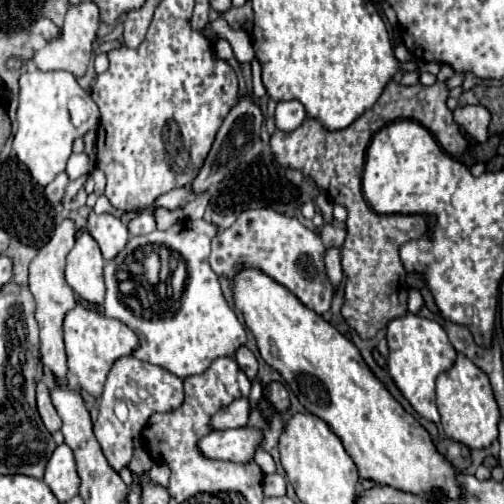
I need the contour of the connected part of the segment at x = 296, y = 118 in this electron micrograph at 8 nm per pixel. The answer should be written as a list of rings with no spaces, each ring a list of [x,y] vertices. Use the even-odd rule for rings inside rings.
[[[279,101],[275,109],[275,127],[289,133],[305,121],[305,109],[299,101]]]

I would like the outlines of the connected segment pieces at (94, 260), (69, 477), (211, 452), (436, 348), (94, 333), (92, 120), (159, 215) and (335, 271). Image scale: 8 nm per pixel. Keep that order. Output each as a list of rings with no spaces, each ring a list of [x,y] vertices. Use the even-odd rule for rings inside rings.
[[[89,231],[77,235],[75,247],[67,255],[67,283],[71,289],[89,303],[103,303],[105,285],[103,285],[103,255],[97,241]]]
[[[61,445],[53,451],[43,481],[49,485],[59,503],[71,501],[79,493],[79,475],[75,469],[75,457],[67,445]]]
[[[227,429],[227,431],[211,431],[197,441],[197,449],[203,457],[223,459],[235,463],[247,463],[253,459],[255,447],[261,441],[261,431],[257,429]]]
[[[407,313],[405,317],[397,317],[387,325],[387,347],[387,369],[397,389],[423,419],[439,423],[439,411],[435,405],[435,379],[439,373],[451,369],[457,359],[457,353],[451,347],[443,327],[435,321]]]
[[[81,303],[67,313],[63,331],[65,331],[65,351],[67,351],[69,373],[73,373],[81,389],[93,395],[95,399],[101,397],[107,373],[111,371],[115,361],[119,361],[121,357],[133,355],[133,351],[139,347],[137,335],[125,323],[121,323],[119,319],[105,317],[99,311],[87,309]]]
[[[29,69],[27,73],[21,75],[19,79],[21,93],[19,93],[19,109],[17,109],[17,133],[13,137],[13,149],[27,165],[31,171],[31,177],[41,185],[49,185],[59,173],[65,171],[65,165],[71,155],[71,145],[77,137],[83,137],[87,131],[95,131],[99,125],[99,109],[93,103],[91,95],[81,89],[77,79],[69,71],[39,71],[39,69]]]
[[[155,209],[155,211],[151,211],[153,215],[155,215],[155,219],[157,219],[157,229],[159,231],[165,231],[165,229],[169,229],[171,225],[177,225],[179,221],[183,221],[185,217],[183,217],[183,211],[181,209]]]
[[[327,249],[325,267],[327,267],[329,281],[331,281],[333,289],[337,291],[339,285],[341,285],[341,279],[343,279],[343,271],[341,271],[341,253],[339,253],[339,249]]]

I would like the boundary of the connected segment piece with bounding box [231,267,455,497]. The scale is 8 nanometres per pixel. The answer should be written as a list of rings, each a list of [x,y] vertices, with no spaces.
[[[239,269],[231,277],[231,291],[233,303],[255,335],[265,363],[277,369],[299,403],[323,419],[343,441],[361,477],[423,495],[427,495],[431,485],[443,485],[443,489],[451,489],[451,497],[455,497],[455,481],[451,481],[455,469],[451,463],[435,449],[429,433],[415,417],[405,413],[383,383],[369,371],[359,349],[347,337],[313,309],[305,307],[285,285],[259,269]]]

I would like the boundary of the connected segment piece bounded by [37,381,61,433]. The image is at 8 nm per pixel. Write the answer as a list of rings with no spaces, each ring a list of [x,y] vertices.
[[[39,381],[39,385],[37,385],[37,409],[39,409],[39,415],[41,415],[41,419],[43,419],[43,425],[45,425],[51,433],[55,433],[55,431],[61,429],[61,419],[59,419],[55,407],[53,407],[53,403],[51,403],[51,395],[49,395],[49,393],[51,393],[51,391],[49,391],[47,383],[45,383],[45,381]]]

